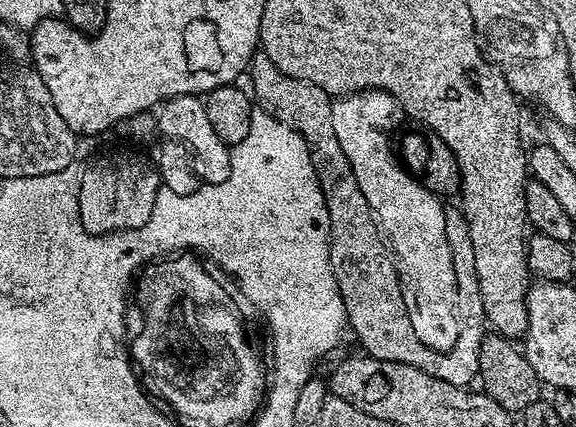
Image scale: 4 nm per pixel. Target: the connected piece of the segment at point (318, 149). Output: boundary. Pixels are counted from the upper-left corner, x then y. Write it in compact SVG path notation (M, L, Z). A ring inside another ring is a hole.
M260 51L253 54L253 60L247 70L255 83L255 91L251 94L265 112L270 113L275 119L287 123L307 143L311 163L317 172L317 178L321 184L321 190L327 203L327 215L331 219L331 235L329 236L329 258L331 259L331 271L335 275L335 283L339 287L339 295L345 304L345 315L348 328L361 340L361 345L368 356L380 361L394 361L395 363L407 363L411 367L419 367L427 371L432 377L443 379L452 385L469 387L479 377L479 347L481 340L487 332L487 322L483 311L483 295L479 295L479 275L475 275L475 246L471 243L471 231L467 227L467 219L460 208L449 207L445 210L445 222L447 223L447 239L451 247L451 255L455 263L455 283L457 284L457 316L461 323L461 330L457 336L457 342L448 351L428 349L415 335L411 327L411 319L405 310L405 304L401 298L401 285L397 281L397 266L393 264L390 254L387 252L387 242L381 232L381 226L377 224L367 199L363 199L363 191L359 191L359 183L355 183L355 171L351 171L351 163L347 163L347 155L343 155L343 147L339 147L339 139L335 139L335 130L331 123L331 107L333 101L328 93L319 87L307 83L303 79L291 79L291 75L283 75L271 59Z

